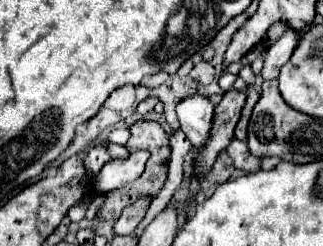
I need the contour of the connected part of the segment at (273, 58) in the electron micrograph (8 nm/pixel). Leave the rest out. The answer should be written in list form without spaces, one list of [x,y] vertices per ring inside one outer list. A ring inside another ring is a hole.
[[[289,30],[287,34],[283,34],[275,44],[271,44],[265,50],[265,60],[263,60],[263,70],[261,70],[261,78],[263,80],[275,80],[281,66],[289,60],[293,48],[297,46],[297,38],[299,34]]]

